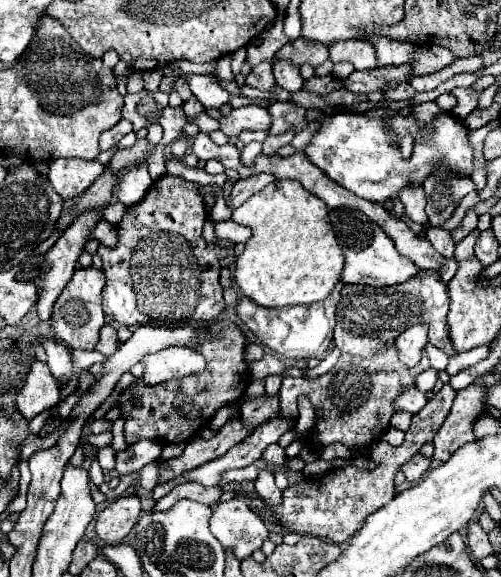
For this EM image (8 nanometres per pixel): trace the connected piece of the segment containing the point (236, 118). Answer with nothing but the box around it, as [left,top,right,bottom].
[221,104,269,139]

